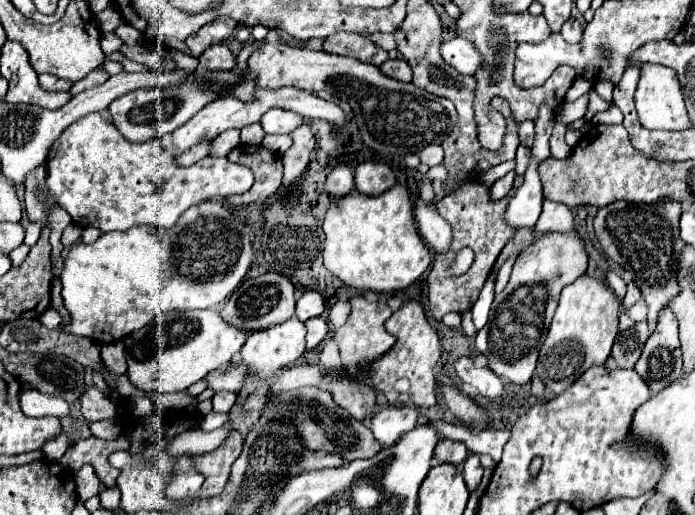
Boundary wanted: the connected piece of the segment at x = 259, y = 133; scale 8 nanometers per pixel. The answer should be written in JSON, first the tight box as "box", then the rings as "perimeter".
{"box":[240,123,263,145],"perimeter":[[[253,123],[248,127],[241,130],[240,138],[243,143],[253,143],[253,145],[259,145],[261,139],[263,139],[263,129],[259,123]]]}

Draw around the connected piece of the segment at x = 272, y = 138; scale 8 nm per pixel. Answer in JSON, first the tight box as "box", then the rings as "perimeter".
{"box":[263,135,291,155],"perimeter":[[[265,135],[263,145],[273,153],[283,155],[291,147],[291,137],[289,135]]]}

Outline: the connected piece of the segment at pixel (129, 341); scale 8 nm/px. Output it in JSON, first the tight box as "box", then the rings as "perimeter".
{"box":[125,311,245,393],"perimeter":[[[169,311],[125,339],[129,381],[145,393],[177,393],[225,365],[243,347],[245,333],[227,325],[217,311]]]}

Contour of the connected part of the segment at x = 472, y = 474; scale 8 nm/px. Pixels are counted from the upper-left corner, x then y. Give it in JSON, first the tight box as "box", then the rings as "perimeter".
{"box":[463,455,483,491],"perimeter":[[[469,455],[469,459],[465,461],[465,469],[463,469],[463,477],[465,477],[465,484],[469,491],[473,491],[481,477],[483,477],[483,467],[479,463],[479,455]]]}

